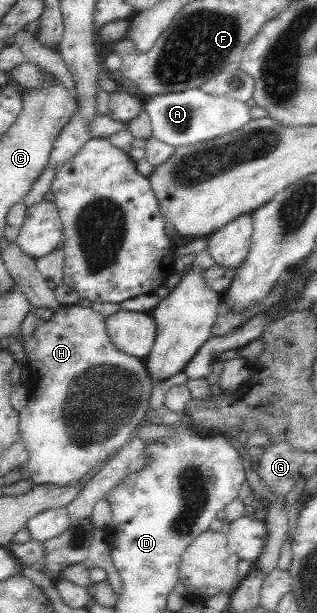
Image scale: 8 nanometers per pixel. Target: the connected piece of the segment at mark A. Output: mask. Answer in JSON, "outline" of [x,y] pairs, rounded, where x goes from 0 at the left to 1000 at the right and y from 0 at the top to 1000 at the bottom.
{"outline":[[[628,144],[464,157],[454,165],[454,181],[476,197],[479,223],[552,241],[653,230],[754,210],[792,196],[785,179],[767,165],[653,155]]]}

